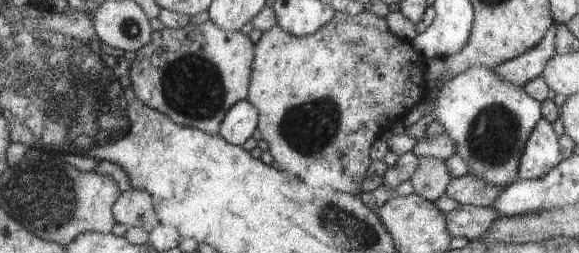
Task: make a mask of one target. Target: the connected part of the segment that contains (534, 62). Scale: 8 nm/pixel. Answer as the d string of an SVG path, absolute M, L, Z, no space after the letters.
M557 25L551 28L542 41L538 42L531 50L508 62L501 63L493 70L501 75L502 79L510 80L519 86L532 82L545 71L547 63L557 53L555 35Z

